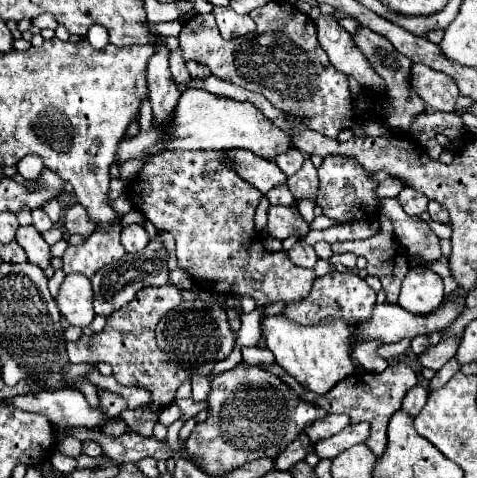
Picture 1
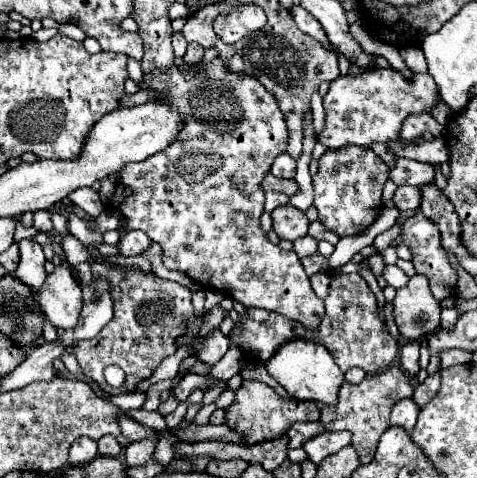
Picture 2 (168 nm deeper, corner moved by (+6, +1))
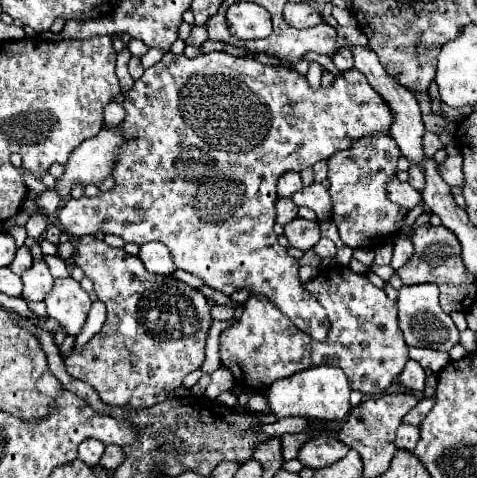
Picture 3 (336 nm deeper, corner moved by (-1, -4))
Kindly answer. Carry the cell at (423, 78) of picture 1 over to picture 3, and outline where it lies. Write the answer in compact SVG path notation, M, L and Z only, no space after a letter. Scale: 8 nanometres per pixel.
M166 52L164 58L148 68L140 80L134 82L134 86L128 90L126 100L122 102L126 116L120 122L122 134L124 134L124 144L114 160L114 188L108 192L100 192L98 196L82 196L78 200L68 198L64 200L64 204L58 210L58 220L62 224L62 228L70 234L70 236L84 236L84 234L98 234L100 230L104 234L114 234L120 236L124 242L134 242L134 244L146 244L150 240L158 240L162 244L168 246L168 250L172 252L174 264L180 270L186 270L190 274L196 274L204 280L206 286L230 296L232 292L240 290L240 288L250 288L252 294L262 294L266 298L272 300L274 306L280 306L280 310L304 332L308 332L314 340L324 340L328 334L328 318L324 314L324 308L320 306L320 302L316 302L316 298L312 298L306 290L302 290L302 282L298 280L298 264L294 258L290 258L286 254L286 248L282 248L276 240L274 234L274 224L276 224L276 182L282 174L286 172L302 172L308 166L314 166L318 160L326 160L330 158L334 152L346 150L352 142L360 140L362 136L368 134L378 134L378 132L390 132L390 124L392 124L392 114L388 110L388 104L382 102L380 94L376 94L376 90L368 84L366 76L356 70L344 70L342 74L338 74L332 82L332 86L328 88L318 88L312 90L306 76L298 74L296 70L290 68L280 68L280 66L268 66L258 62L256 58L236 58L232 54L226 52L208 52L208 54L200 54L196 58L186 58L184 54L176 56L172 52Z

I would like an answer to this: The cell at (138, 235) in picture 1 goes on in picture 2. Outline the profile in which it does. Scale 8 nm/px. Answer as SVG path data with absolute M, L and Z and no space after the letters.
M127 231L127 233L121 235L119 255L133 257L133 255L143 253L149 245L151 245L151 239L145 233L141 233L141 231Z

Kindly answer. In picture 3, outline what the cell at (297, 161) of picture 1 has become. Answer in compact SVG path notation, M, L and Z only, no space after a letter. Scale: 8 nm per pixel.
M298 172L284 174L278 180L278 198L290 198L298 190L302 190L302 180L300 180L300 174Z

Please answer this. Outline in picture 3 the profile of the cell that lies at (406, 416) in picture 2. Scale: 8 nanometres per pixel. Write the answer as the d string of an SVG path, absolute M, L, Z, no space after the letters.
M402 424L402 426L398 428L398 432L396 432L394 444L396 444L398 450L408 450L408 452L412 452L412 450L416 448L416 444L418 444L418 438L420 438L418 426Z

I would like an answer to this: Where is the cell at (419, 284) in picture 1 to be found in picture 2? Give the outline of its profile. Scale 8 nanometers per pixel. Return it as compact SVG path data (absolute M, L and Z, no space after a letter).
M413 275L409 283L397 289L393 299L393 317L401 335L409 341L431 335L439 327L441 305L429 289L425 275Z

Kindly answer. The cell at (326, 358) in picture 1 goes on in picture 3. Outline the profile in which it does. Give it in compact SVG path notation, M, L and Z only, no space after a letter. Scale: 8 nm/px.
M314 366L312 370L304 370L300 374L294 374L292 378L284 378L280 382L274 382L268 388L268 406L276 414L276 418L286 416L302 416L302 418L314 418L314 420L344 420L350 406L350 384L346 380L346 374L336 366Z

